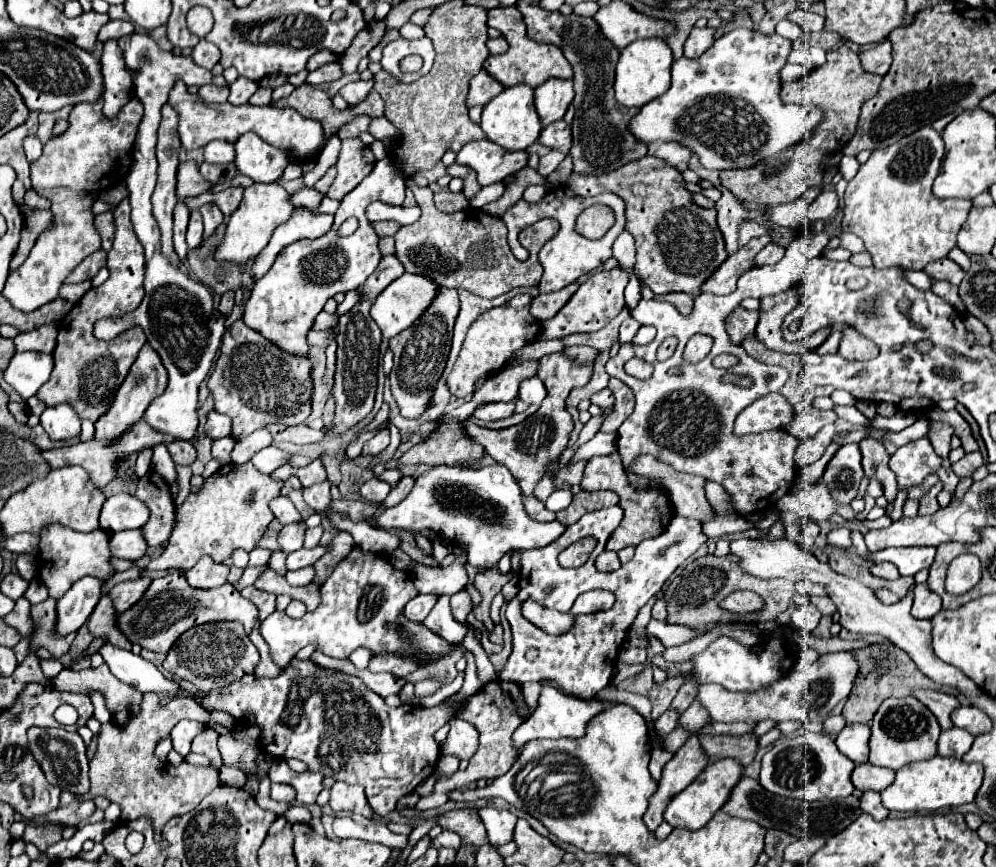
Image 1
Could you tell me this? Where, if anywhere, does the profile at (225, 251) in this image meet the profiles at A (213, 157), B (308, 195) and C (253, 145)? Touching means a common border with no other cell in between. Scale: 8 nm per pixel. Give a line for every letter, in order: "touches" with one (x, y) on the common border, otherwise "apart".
A: apart
B: touches (289, 200)
C: touches (265, 183)

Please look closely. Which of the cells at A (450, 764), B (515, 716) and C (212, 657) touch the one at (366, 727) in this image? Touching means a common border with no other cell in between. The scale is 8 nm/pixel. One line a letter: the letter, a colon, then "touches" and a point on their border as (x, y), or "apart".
A: touches (436, 764)
B: touches (464, 708)
C: touches (227, 685)

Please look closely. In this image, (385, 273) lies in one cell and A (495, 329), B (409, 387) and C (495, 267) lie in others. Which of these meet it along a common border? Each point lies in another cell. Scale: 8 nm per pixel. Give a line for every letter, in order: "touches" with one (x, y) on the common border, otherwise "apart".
A: apart
B: apart
C: touches (399, 261)

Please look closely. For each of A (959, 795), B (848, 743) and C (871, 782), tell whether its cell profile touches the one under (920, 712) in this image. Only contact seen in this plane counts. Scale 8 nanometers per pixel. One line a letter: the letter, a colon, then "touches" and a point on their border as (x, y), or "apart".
A: touches (916, 761)
B: touches (869, 742)
C: touches (881, 766)

